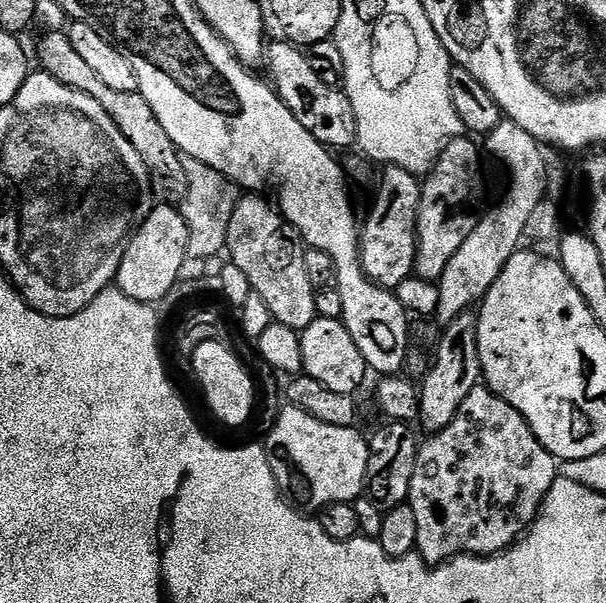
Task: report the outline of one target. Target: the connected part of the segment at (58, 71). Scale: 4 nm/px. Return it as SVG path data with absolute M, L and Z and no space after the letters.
M49 30L45 33L47 33L46 36L37 44L37 60L41 63L38 65L59 82L95 98L95 102L99 102L99 106L103 106L103 110L107 110L107 114L111 114L111 118L115 122L115 126L119 126L123 138L127 138L127 142L131 142L131 146L135 146L139 158L143 158L143 166L147 166L149 171L149 187L152 195L158 196L156 198L158 201L174 206L184 204L189 183L187 174L183 174L182 153L177 151L175 142L171 142L167 130L163 130L159 118L155 118L155 110L151 110L147 98L143 98L138 91L115 90L112 86L103 83L95 75L87 61L75 51L75 46L71 46L68 31Z

